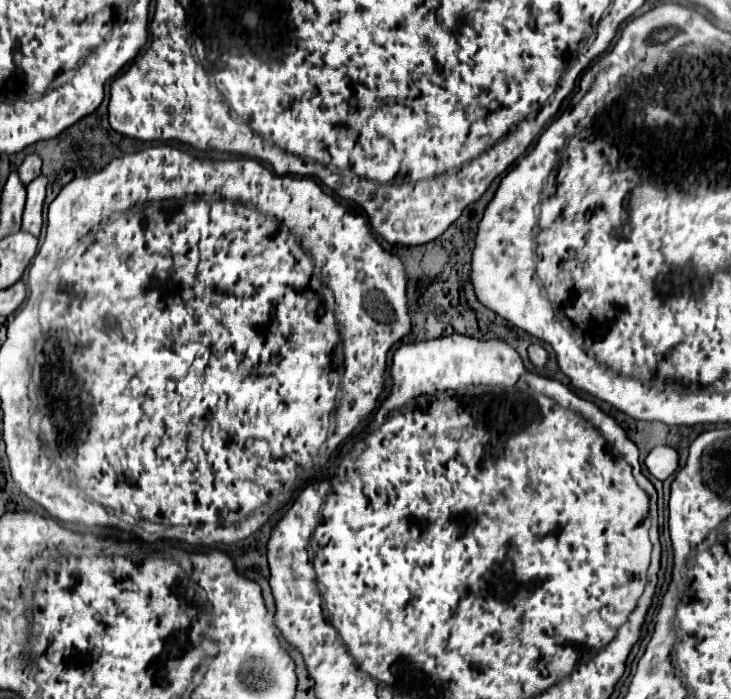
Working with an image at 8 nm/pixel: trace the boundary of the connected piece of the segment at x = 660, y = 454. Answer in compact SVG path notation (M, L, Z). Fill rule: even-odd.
M656 446L646 458L646 468L654 478L666 480L678 468L678 452L670 446Z

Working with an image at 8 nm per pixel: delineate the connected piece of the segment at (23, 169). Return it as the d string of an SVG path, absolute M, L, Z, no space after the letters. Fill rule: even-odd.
M32 152L32 154L28 154L24 158L22 166L18 168L18 174L20 174L20 180L24 184L30 184L36 176L40 176L40 170L42 170L42 160L40 160L40 156L36 152Z

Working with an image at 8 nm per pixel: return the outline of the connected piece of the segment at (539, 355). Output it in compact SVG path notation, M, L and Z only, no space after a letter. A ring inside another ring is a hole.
M532 344L532 346L528 348L528 358L530 358L530 362L532 362L534 366L542 368L542 366L548 362L548 352L546 352L540 344Z

